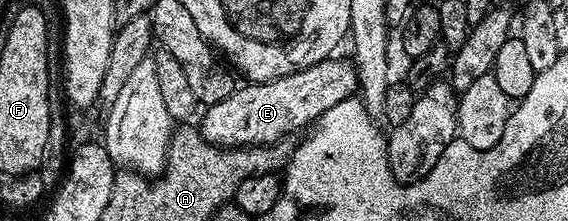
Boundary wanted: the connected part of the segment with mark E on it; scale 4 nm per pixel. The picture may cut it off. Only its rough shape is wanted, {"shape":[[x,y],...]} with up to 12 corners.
{"shape":[[332,55],[202,110],[220,147],[270,147],[356,96]]}

